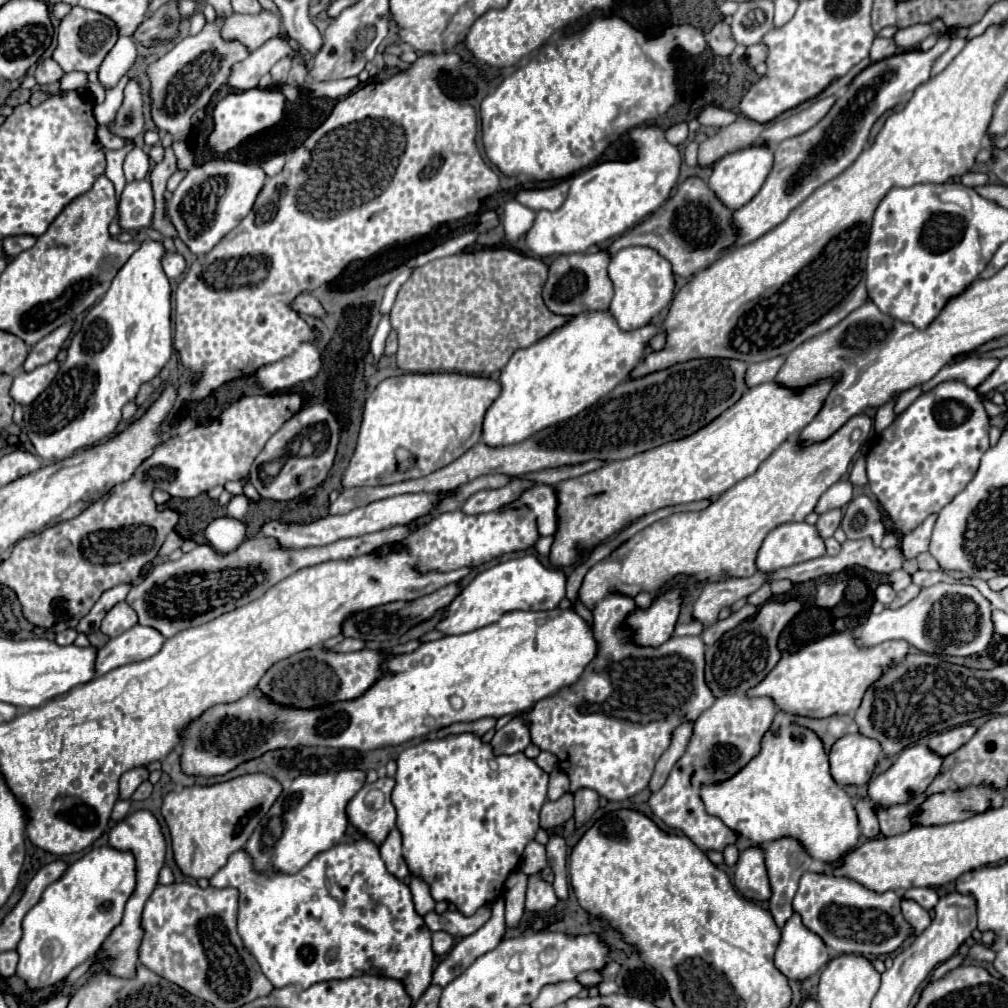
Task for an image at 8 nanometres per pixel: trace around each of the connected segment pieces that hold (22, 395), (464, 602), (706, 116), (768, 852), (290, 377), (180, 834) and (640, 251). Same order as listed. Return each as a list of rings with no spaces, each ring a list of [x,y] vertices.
[[[53,360],[49,364],[35,368],[33,372],[19,372],[11,386],[13,400],[19,402],[21,406],[27,406],[29,402],[33,402],[53,382],[57,370],[59,370],[59,362]]]
[[[533,554],[499,562],[463,588],[461,596],[449,606],[445,620],[437,624],[437,630],[443,634],[465,634],[489,626],[513,610],[553,610],[565,598],[565,582],[567,576],[561,568],[545,568]]]
[[[707,106],[699,112],[697,116],[699,124],[701,126],[715,126],[715,128],[721,128],[725,124],[731,124],[735,120],[735,114],[733,112],[727,112],[727,110],[721,110],[721,108],[713,108],[713,106]]]
[[[779,838],[779,840],[771,840],[765,844],[765,864],[767,864],[767,872],[769,872],[769,880],[771,880],[771,898],[769,898],[769,912],[775,920],[775,924],[779,928],[783,928],[787,924],[787,920],[793,916],[793,910],[791,910],[791,902],[793,902],[793,896],[797,892],[797,884],[801,880],[801,876],[805,872],[809,872],[813,868],[813,858],[805,852],[803,844],[795,838]]]
[[[303,342],[291,356],[285,356],[279,362],[261,366],[255,372],[257,386],[267,394],[289,390],[299,382],[311,380],[321,368],[321,354],[313,342]]]
[[[245,774],[211,786],[187,786],[181,792],[169,792],[163,800],[161,814],[171,832],[175,862],[189,878],[211,878],[227,864],[227,858],[241,850],[253,834],[259,820],[269,812],[281,784],[267,774]]]
[[[631,246],[631,248],[619,250],[615,256],[611,256],[609,278],[615,288],[615,296],[611,300],[609,310],[619,322],[621,330],[635,330],[645,326],[673,300],[675,278],[671,272],[671,264],[665,258],[661,258],[653,248]]]

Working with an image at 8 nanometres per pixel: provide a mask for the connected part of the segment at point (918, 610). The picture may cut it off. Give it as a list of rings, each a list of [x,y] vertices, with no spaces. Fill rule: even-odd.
[[[939,582],[923,588],[917,598],[899,610],[885,608],[881,614],[871,614],[861,626],[857,642],[861,646],[875,646],[885,640],[905,640],[923,652],[943,656],[971,656],[987,648],[993,636],[991,604],[975,586]]]

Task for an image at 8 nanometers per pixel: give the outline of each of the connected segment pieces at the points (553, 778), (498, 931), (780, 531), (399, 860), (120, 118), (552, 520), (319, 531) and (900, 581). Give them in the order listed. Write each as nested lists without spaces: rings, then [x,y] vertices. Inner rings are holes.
[[[553,770],[549,774],[549,794],[547,794],[549,800],[551,802],[559,800],[567,790],[569,790],[569,778],[567,778],[567,774],[563,770]]]
[[[499,898],[491,906],[493,914],[489,922],[451,948],[451,952],[433,970],[431,984],[445,988],[445,984],[449,984],[449,980],[455,980],[461,972],[465,972],[465,968],[469,968],[469,964],[473,964],[477,956],[483,956],[501,942],[501,936],[505,934],[505,902],[503,898]]]
[[[789,522],[773,528],[757,554],[757,570],[771,572],[825,556],[825,540],[807,522]]]
[[[393,828],[385,838],[385,842],[381,844],[381,858],[385,860],[385,866],[389,868],[389,872],[393,872],[393,876],[397,876],[399,880],[409,876],[407,864],[401,854],[401,832],[397,828]]]
[[[131,78],[127,82],[123,96],[125,96],[123,104],[117,110],[117,116],[115,116],[113,124],[109,126],[109,132],[123,140],[135,140],[135,136],[139,136],[145,126],[145,118],[143,118],[145,104],[143,104],[141,84],[137,78]]]
[[[535,484],[529,490],[523,490],[519,498],[509,502],[503,508],[531,508],[537,518],[537,532],[539,536],[553,536],[559,530],[559,514],[557,514],[557,490],[555,486]]]
[[[401,494],[401,496],[393,496],[393,498],[385,498],[385,500],[377,500],[371,502],[363,508],[355,508],[347,514],[337,514],[337,516],[325,516],[319,520],[313,520],[311,524],[299,524],[299,522],[279,522],[279,520],[271,520],[267,524],[263,524],[261,534],[265,538],[275,538],[279,542],[279,546],[283,550],[299,550],[299,548],[311,548],[311,546],[325,546],[331,542],[337,542],[341,538],[353,538],[353,536],[363,536],[369,532],[377,532],[377,530],[385,530],[397,524],[409,524],[411,520],[427,514],[433,510],[435,502],[437,502],[437,494]]]
[[[897,570],[897,572],[889,574],[889,580],[891,580],[891,586],[895,592],[901,592],[903,588],[907,588],[911,584],[911,576],[905,574],[905,570]]]

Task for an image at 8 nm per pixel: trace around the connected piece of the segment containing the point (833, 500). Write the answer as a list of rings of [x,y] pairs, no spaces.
[[[841,480],[841,482],[833,484],[833,486],[821,496],[821,500],[817,502],[815,512],[823,514],[823,512],[833,510],[833,508],[843,508],[843,506],[847,506],[851,500],[853,500],[853,484],[851,484],[849,480]]]

